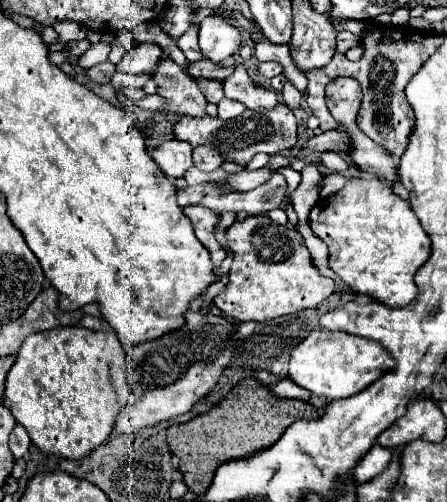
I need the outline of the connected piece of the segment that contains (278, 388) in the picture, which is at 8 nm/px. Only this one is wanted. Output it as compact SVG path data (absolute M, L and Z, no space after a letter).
M289 378L279 380L279 382L273 386L273 394L279 396L279 398L297 398L297 400L311 402L311 392L307 392L305 388L299 388L299 386L297 386L295 382L291 382Z

